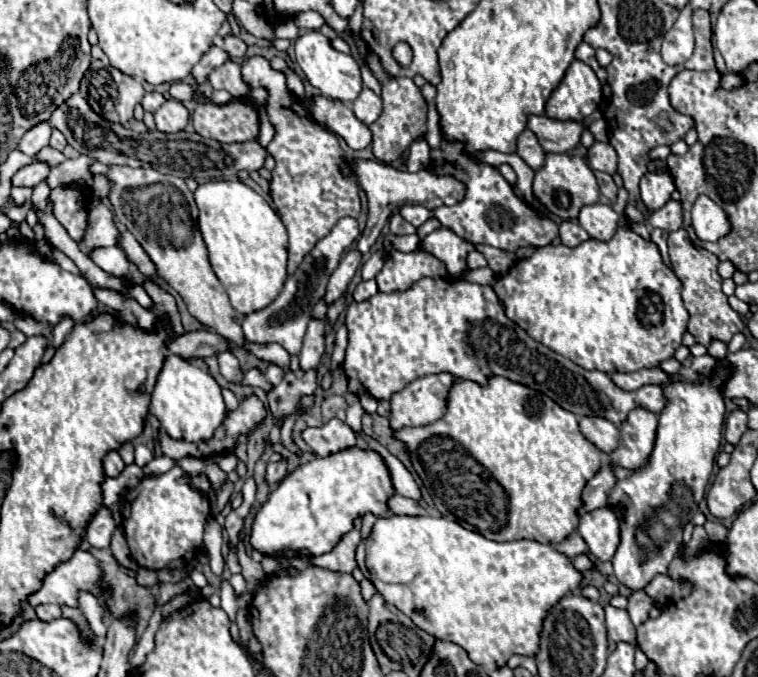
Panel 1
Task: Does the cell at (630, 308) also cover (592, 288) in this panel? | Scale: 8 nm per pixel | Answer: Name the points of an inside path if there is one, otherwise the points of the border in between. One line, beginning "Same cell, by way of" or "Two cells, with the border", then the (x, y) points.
Same cell, by way of (624, 304)

